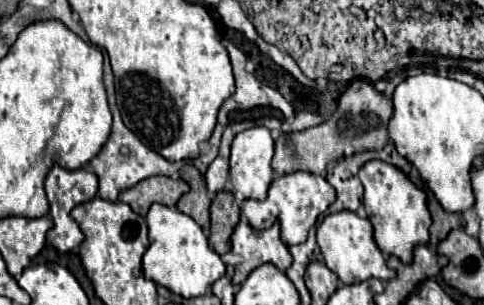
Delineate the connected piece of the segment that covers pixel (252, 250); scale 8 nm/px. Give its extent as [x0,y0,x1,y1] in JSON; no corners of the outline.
[231,220,292,284]

